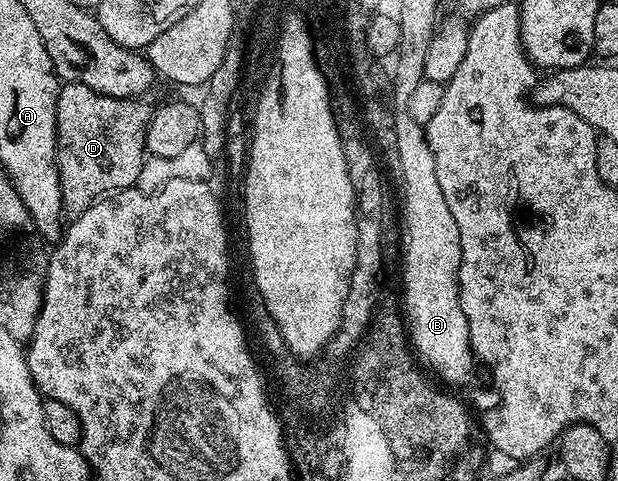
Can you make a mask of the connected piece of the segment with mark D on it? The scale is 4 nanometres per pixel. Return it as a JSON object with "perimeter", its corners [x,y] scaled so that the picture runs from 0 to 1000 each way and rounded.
{"perimeter":[[[104,173],[99,179],[91,229],[91,341],[105,449],[121,451],[139,443],[144,426],[157,414],[165,414],[183,397],[220,389],[236,328],[236,268],[246,233],[248,225],[238,222],[225,204],[193,206],[162,198],[131,173]]]}

